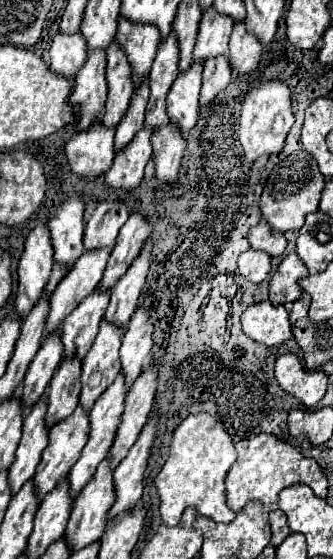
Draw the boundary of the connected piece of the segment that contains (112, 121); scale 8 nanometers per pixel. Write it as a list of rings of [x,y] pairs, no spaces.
[[[113,42],[113,50],[109,50],[107,54],[105,76],[109,84],[109,94],[107,94],[105,114],[101,118],[101,124],[105,128],[115,128],[119,126],[133,98],[133,82],[129,82],[129,66],[125,66],[125,54],[117,50],[115,42]]]

